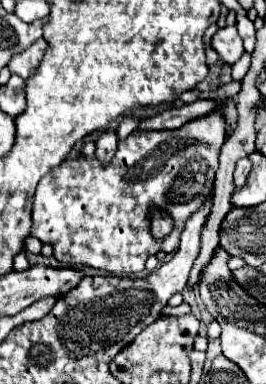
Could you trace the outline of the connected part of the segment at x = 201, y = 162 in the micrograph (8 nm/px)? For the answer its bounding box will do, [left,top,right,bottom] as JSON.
[30,114,226,277]

